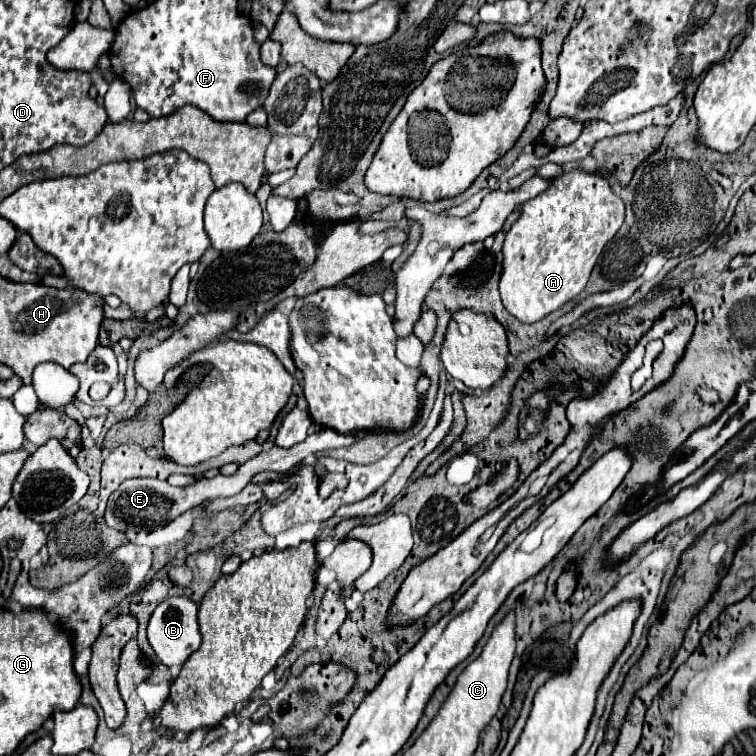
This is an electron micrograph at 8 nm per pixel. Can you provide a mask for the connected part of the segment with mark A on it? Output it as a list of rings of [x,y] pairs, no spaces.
[[[575,169],[571,173],[563,173],[563,177],[553,179],[553,185],[547,191],[539,193],[523,205],[521,217],[505,237],[505,265],[499,283],[505,309],[521,323],[535,323],[577,297],[587,285],[603,247],[623,225],[623,219],[625,205],[611,191],[609,183],[603,177],[597,177],[595,173],[585,173],[583,169]]]

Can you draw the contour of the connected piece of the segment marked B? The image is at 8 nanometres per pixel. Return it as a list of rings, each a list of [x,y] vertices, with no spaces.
[[[169,597],[151,615],[149,629],[147,629],[149,643],[157,657],[167,665],[167,667],[181,667],[187,657],[199,649],[201,645],[201,635],[199,635],[199,625],[197,625],[197,605],[187,599],[187,597]]]

